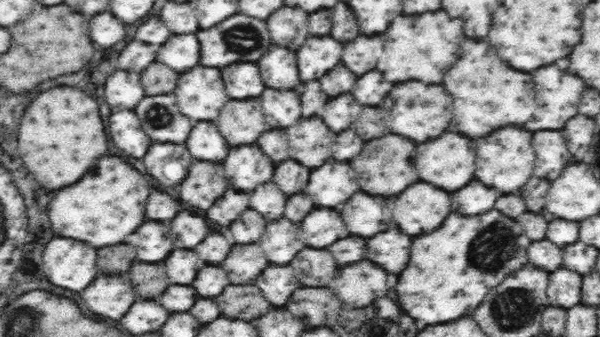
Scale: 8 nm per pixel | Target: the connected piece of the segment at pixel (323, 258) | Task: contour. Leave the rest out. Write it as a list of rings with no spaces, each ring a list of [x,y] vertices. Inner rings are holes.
[[[304,248],[292,260],[292,268],[294,270],[300,270],[302,266],[308,266],[308,274],[306,276],[298,274],[298,278],[300,278],[300,282],[304,286],[328,286],[330,278],[338,270],[338,266],[334,262],[334,256],[330,252],[314,250],[314,248]]]

